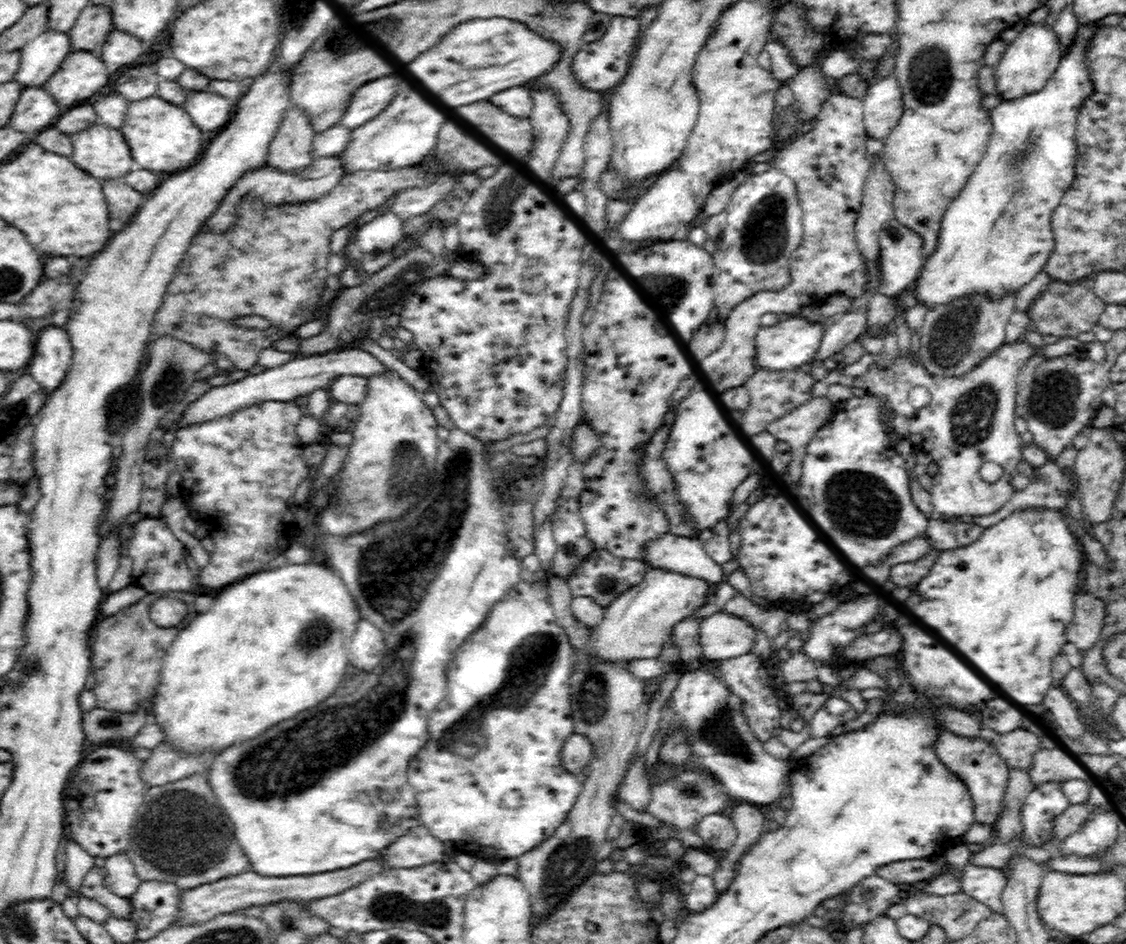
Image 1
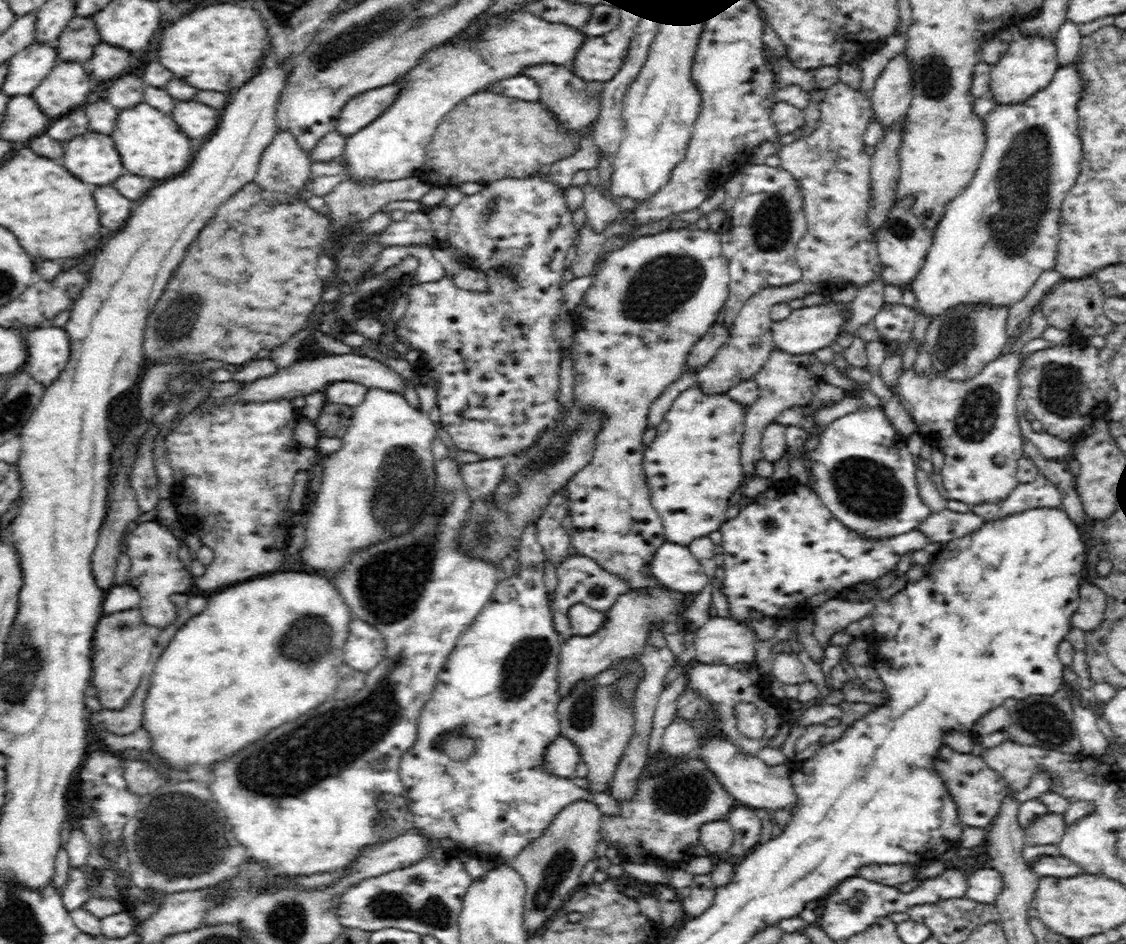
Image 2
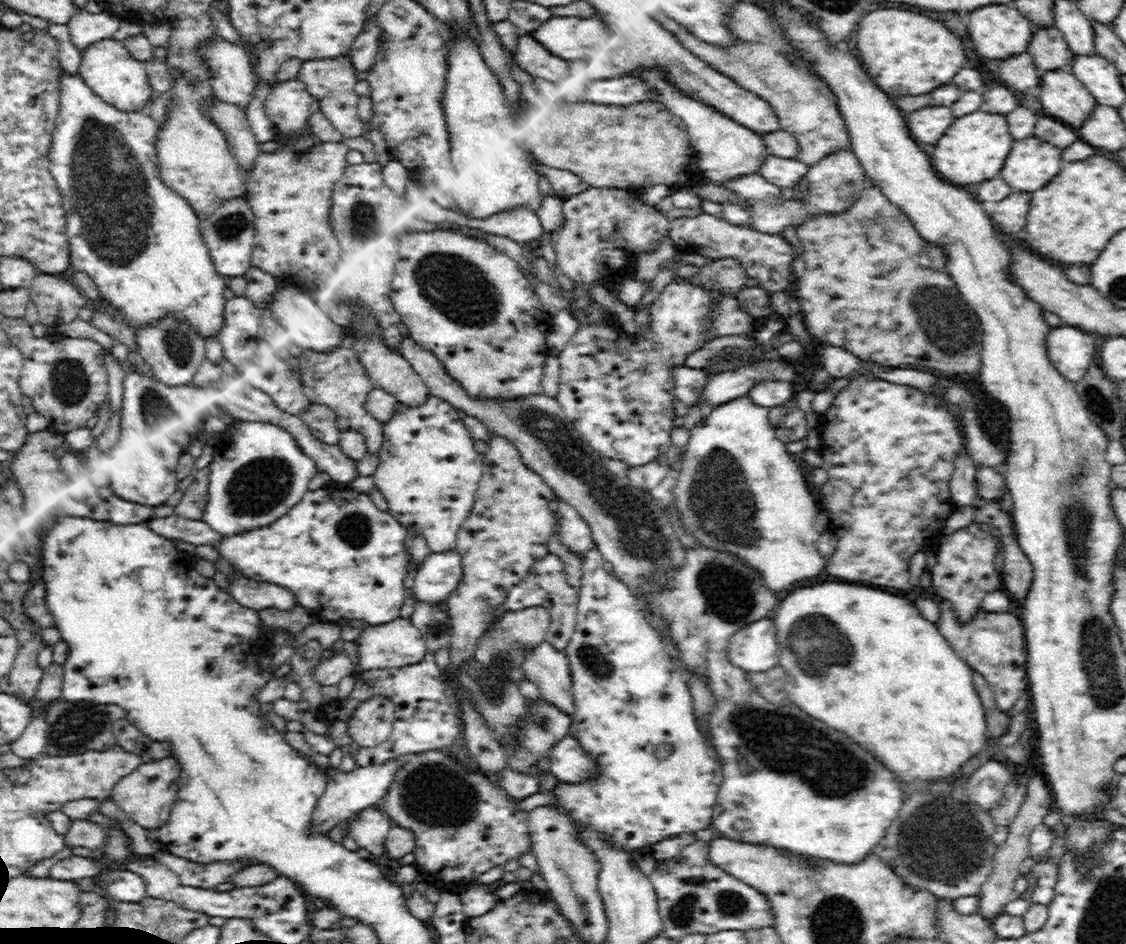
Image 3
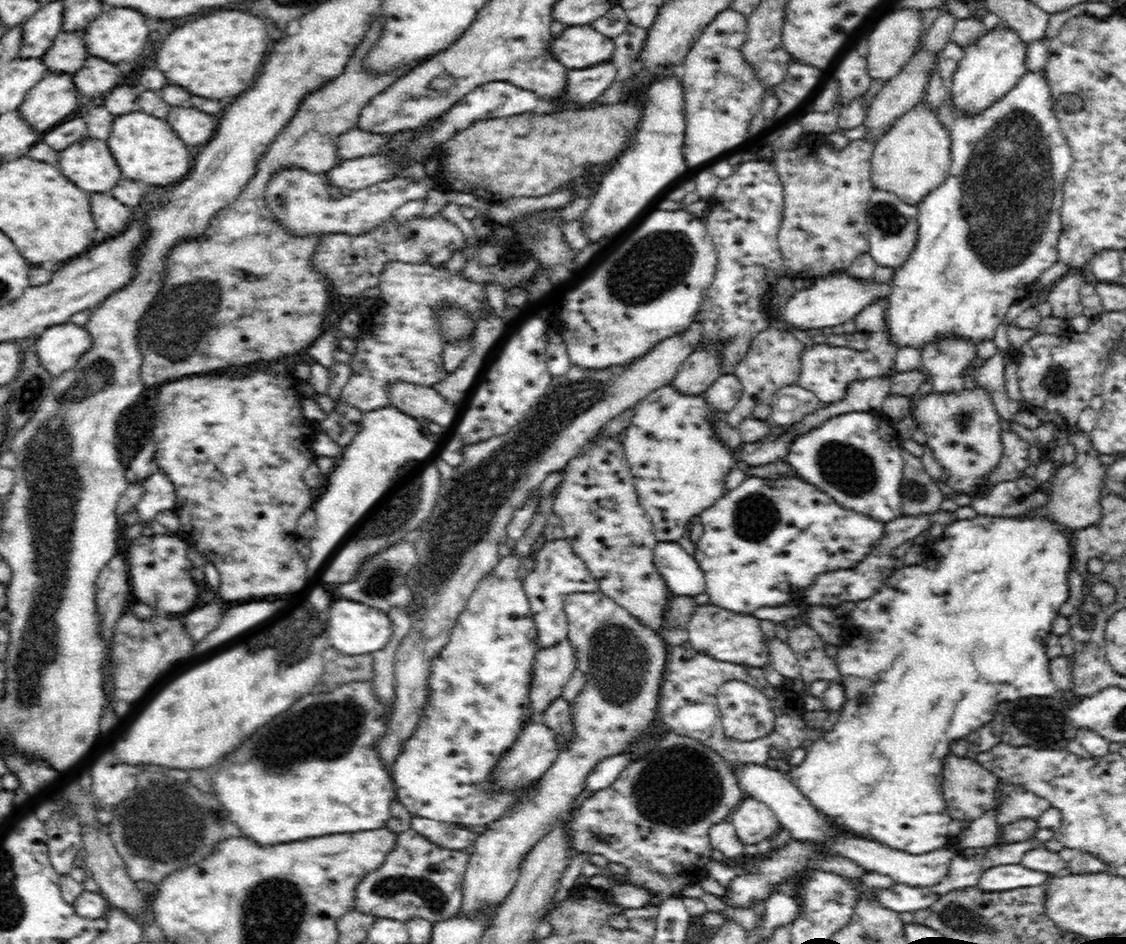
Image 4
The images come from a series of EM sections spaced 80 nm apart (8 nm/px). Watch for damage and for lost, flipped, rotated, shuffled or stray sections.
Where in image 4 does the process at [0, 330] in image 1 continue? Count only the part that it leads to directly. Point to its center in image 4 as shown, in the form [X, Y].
[4, 363]

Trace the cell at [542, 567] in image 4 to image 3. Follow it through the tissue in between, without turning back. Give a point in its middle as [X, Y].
[545, 587]

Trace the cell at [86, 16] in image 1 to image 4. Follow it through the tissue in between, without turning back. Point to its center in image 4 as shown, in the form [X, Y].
[68, 54]

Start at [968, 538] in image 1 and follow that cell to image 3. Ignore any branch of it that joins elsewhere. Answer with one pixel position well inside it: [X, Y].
[176, 527]

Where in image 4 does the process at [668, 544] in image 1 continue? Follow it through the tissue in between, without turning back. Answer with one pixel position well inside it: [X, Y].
[682, 574]

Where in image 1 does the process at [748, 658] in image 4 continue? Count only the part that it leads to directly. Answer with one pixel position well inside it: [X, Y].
[723, 637]

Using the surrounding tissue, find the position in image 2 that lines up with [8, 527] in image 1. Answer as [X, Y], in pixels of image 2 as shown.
[6, 529]

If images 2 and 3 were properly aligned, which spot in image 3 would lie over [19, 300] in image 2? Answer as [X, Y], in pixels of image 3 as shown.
[1101, 304]

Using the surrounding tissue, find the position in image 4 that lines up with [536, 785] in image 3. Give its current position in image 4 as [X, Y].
[580, 777]

